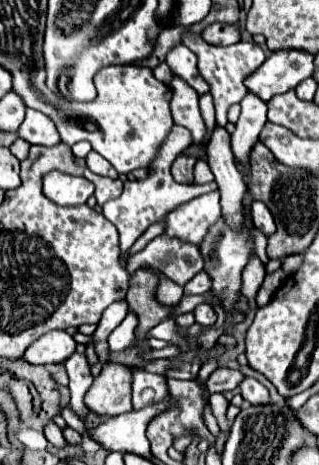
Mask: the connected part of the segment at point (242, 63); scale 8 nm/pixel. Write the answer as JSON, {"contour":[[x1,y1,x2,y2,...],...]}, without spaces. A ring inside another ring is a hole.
{"contour":[[185,31,181,35,181,43,199,57,199,75,209,83,215,111,217,111,217,125,225,127,227,125,227,107,233,103,241,103,241,99,247,93,247,89,243,87,243,79,267,59,265,51,257,43,247,43,247,41,239,41,235,45,227,45,227,47,209,45,195,31]]}

